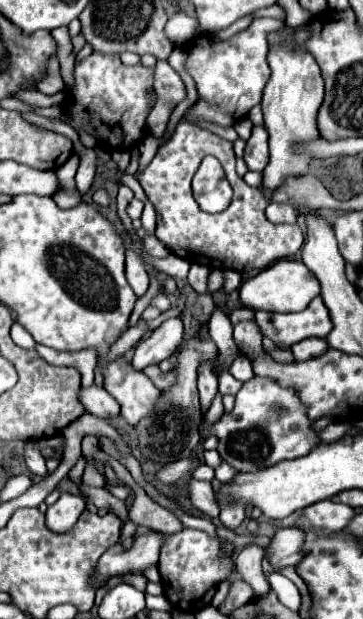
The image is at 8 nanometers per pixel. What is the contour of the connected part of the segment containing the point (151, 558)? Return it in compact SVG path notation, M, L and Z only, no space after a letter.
M151 532L147 536L139 536L133 542L131 550L127 550L127 552L123 552L123 548L119 544L115 544L99 560L99 566L97 566L99 586L103 586L113 576L131 574L135 570L143 572L147 566L157 564L159 550L163 546L163 538L167 538L167 534L163 534L163 532Z

